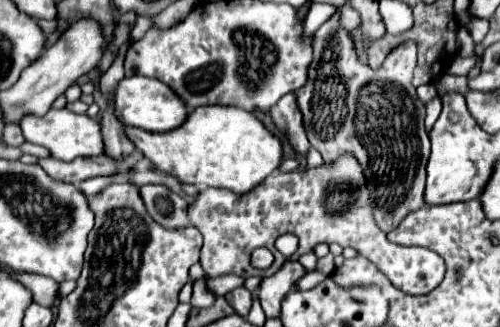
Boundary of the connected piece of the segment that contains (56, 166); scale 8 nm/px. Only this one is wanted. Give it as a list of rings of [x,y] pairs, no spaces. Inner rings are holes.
[[[140,153],[138,155],[130,155],[130,157],[122,159],[122,161],[112,161],[106,155],[78,157],[78,159],[70,161],[70,163],[46,157],[46,159],[40,159],[38,165],[52,179],[58,179],[58,181],[64,181],[64,183],[72,183],[72,185],[80,185],[84,179],[90,179],[90,177],[96,177],[96,175],[112,175],[112,173],[122,171],[122,169],[132,169],[140,159],[142,159]]]

